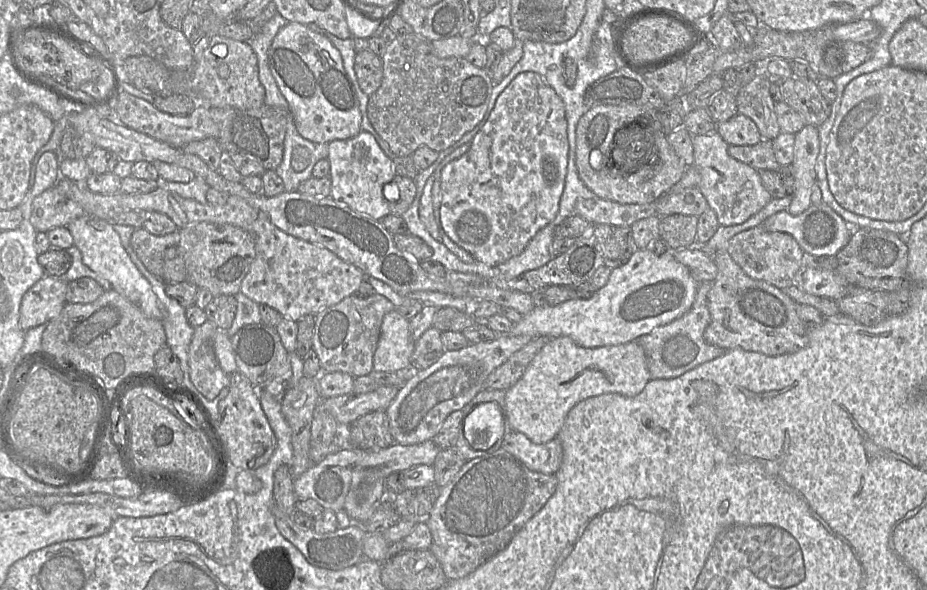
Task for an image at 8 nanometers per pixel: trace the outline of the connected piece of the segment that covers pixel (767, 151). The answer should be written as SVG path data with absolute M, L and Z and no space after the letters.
M761 140L753 146L730 145L728 147L728 153L736 160L758 171L778 171L781 166L775 158L772 141L773 140Z

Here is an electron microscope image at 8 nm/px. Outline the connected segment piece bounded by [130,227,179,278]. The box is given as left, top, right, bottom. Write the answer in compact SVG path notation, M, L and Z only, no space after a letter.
M136 228L131 236L131 246L146 269L157 278L163 278L164 252L168 247L177 246L179 233L156 236L144 228Z

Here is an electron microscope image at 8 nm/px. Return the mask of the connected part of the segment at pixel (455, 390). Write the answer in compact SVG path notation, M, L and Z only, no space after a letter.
M498 335L491 342L445 351L430 367L410 374L385 410L394 442L414 445L432 440L449 414L470 403L483 390L487 377L532 339L527 335Z

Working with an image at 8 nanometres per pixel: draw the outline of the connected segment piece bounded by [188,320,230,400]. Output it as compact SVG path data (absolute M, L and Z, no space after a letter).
M208 320L196 327L188 352L190 379L209 400L216 398L224 387L230 386L230 375L222 370L214 353L213 336L218 329Z

